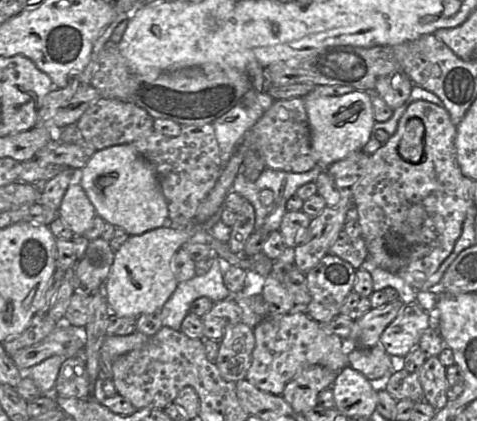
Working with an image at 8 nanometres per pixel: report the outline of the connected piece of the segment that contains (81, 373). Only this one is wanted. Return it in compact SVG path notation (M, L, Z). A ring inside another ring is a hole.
M66 359L60 367L55 391L58 396L64 398L89 398L89 377L85 361Z

